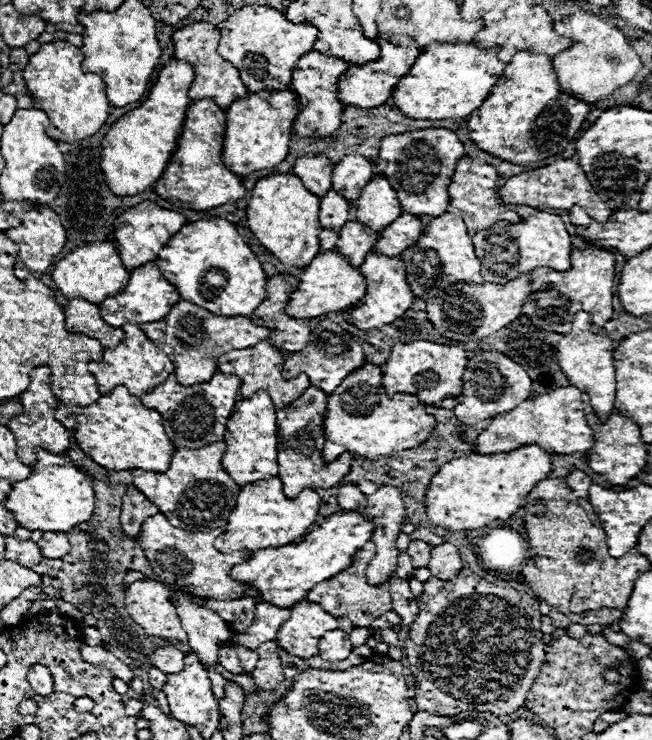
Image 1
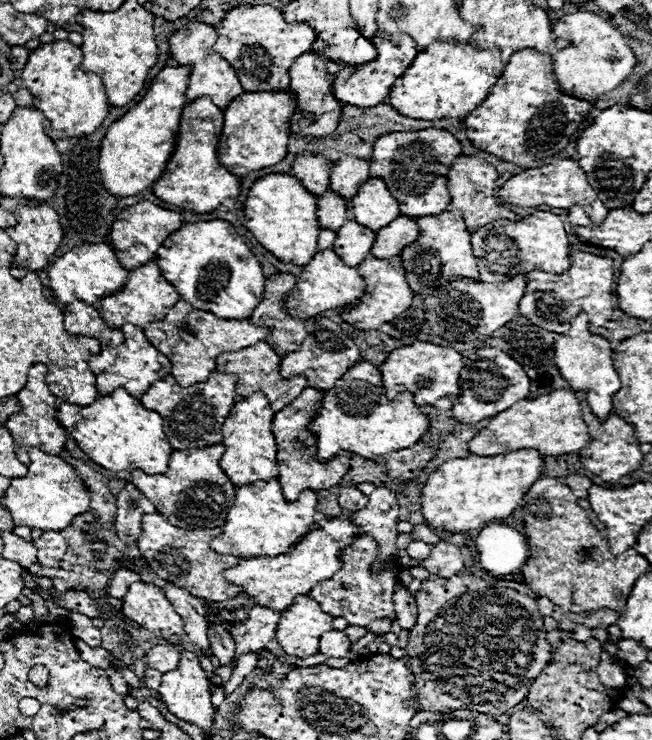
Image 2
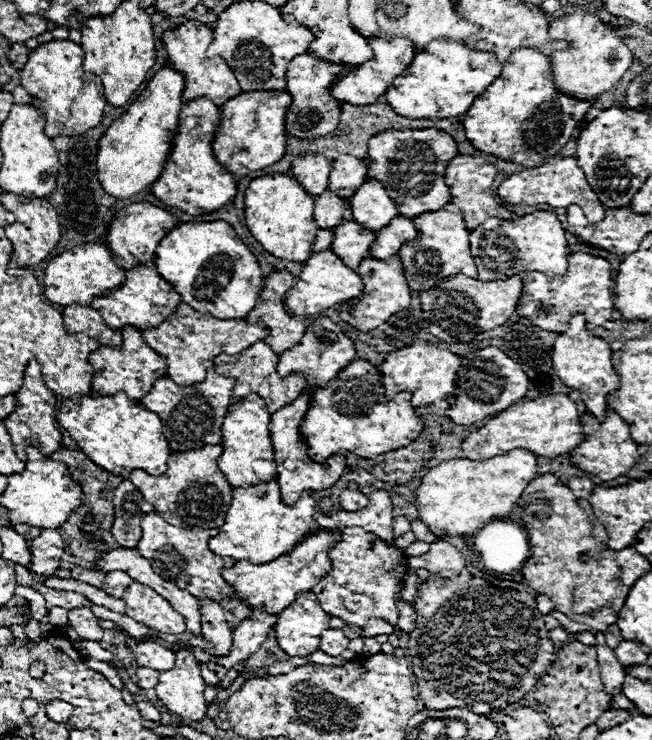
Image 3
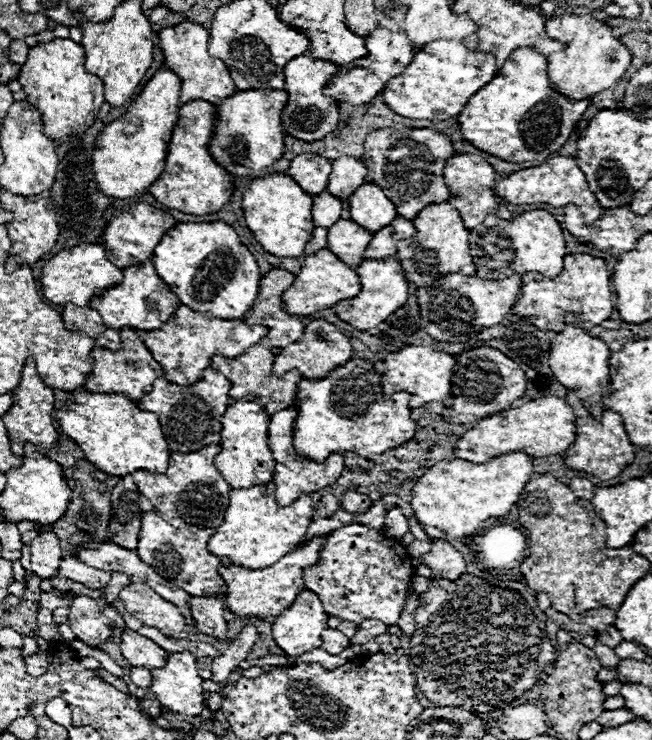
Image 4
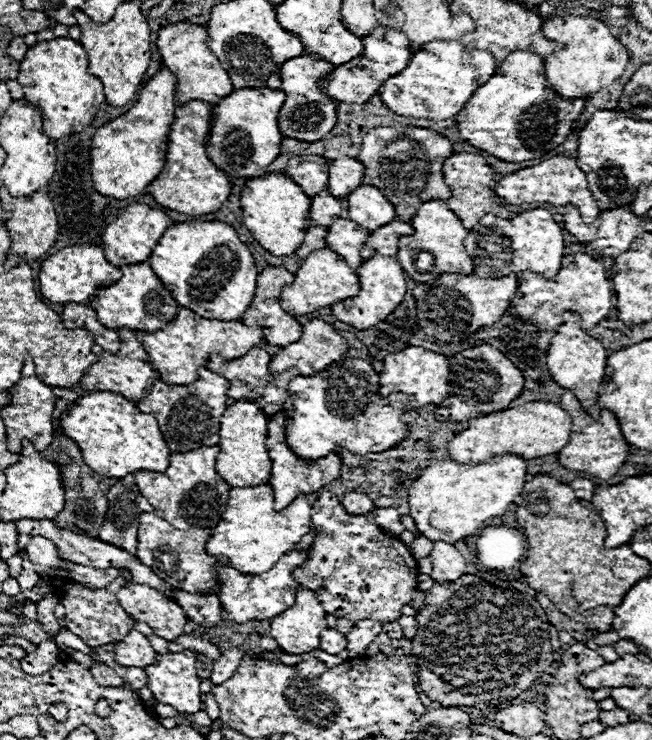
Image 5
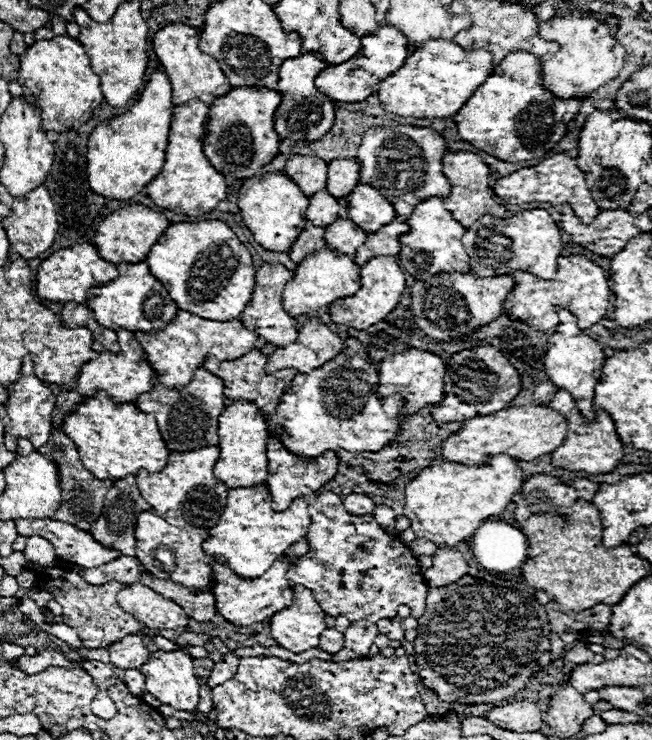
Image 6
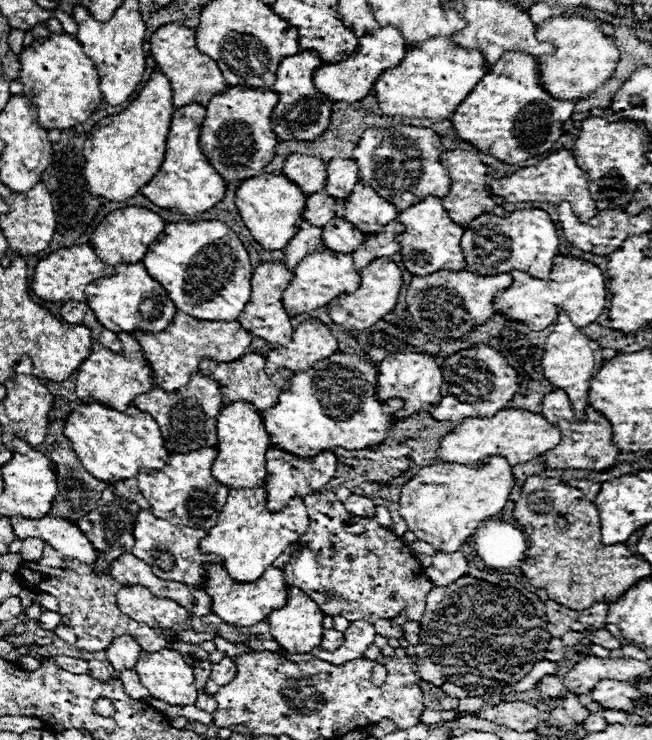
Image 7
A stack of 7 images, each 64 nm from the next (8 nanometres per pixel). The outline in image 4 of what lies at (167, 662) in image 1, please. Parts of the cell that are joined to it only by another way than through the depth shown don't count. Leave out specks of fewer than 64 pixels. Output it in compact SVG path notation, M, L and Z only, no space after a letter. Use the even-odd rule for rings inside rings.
M126 630L122 636L120 652L130 666L144 666L144 668L160 668L166 664L168 654L154 644L150 638L136 634L134 630Z

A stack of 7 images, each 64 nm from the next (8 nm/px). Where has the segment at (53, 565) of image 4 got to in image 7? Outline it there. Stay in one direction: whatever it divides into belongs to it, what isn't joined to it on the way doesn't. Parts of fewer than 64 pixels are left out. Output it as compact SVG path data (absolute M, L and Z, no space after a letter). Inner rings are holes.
M28 538L22 542L22 548L20 548L22 560L40 560L42 552L44 552L44 540Z

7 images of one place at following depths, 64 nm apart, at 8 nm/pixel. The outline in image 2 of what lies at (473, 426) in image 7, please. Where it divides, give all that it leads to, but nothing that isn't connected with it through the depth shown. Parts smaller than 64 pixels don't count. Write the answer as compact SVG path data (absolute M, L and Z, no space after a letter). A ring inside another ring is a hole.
M554 390L534 400L520 400L506 412L496 414L470 442L468 452L476 456L498 456L520 448L534 448L542 456L560 456L578 452L590 440L588 426L582 420L580 402L570 390Z

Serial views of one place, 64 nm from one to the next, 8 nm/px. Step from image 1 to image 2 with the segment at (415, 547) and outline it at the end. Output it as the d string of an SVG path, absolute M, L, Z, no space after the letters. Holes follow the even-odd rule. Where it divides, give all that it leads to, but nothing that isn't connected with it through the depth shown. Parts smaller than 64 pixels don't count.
M414 540L414 542L410 542L410 546L406 548L406 552L408 552L410 558L418 558L418 560L422 560L422 558L430 552L430 544Z

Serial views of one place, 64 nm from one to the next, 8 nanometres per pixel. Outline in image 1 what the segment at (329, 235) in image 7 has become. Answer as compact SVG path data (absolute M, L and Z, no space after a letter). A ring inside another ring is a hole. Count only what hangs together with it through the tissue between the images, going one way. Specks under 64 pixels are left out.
M346 222L338 232L336 250L342 252L342 256L350 260L352 266L358 268L364 262L364 258L372 252L376 240L378 232L372 232L372 228L360 222Z

